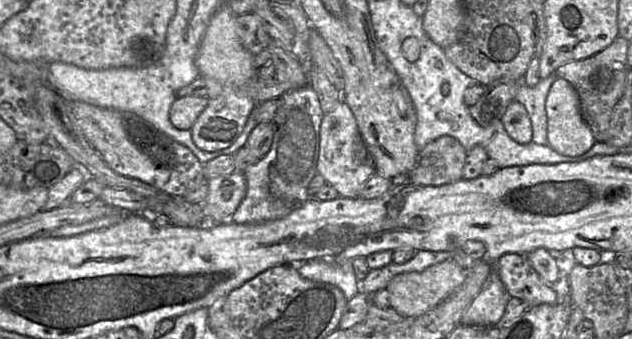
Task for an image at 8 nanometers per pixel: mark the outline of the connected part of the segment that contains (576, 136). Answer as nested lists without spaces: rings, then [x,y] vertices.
[[[557,78],[546,97],[548,145],[557,153],[577,157],[587,152],[596,142],[593,133],[584,121],[580,108],[580,99],[574,87],[565,79]]]

